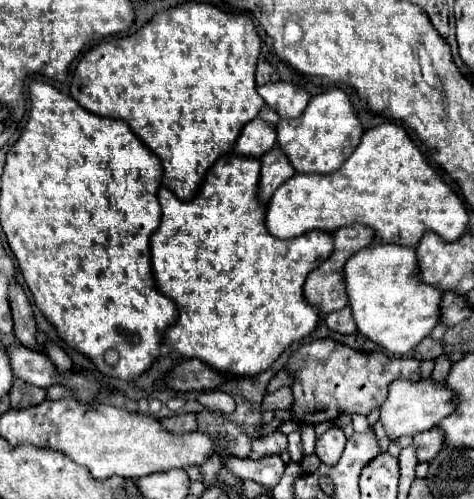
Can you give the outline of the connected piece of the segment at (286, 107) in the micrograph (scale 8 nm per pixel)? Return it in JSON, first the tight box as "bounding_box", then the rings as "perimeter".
{"bounding_box":[257,80,311,118],"perimeter":[[[283,80],[265,84],[265,86],[257,86],[257,92],[265,100],[265,104],[269,104],[281,118],[301,116],[301,112],[305,110],[305,106],[311,98],[303,88],[299,88],[291,82],[283,82]]]}

